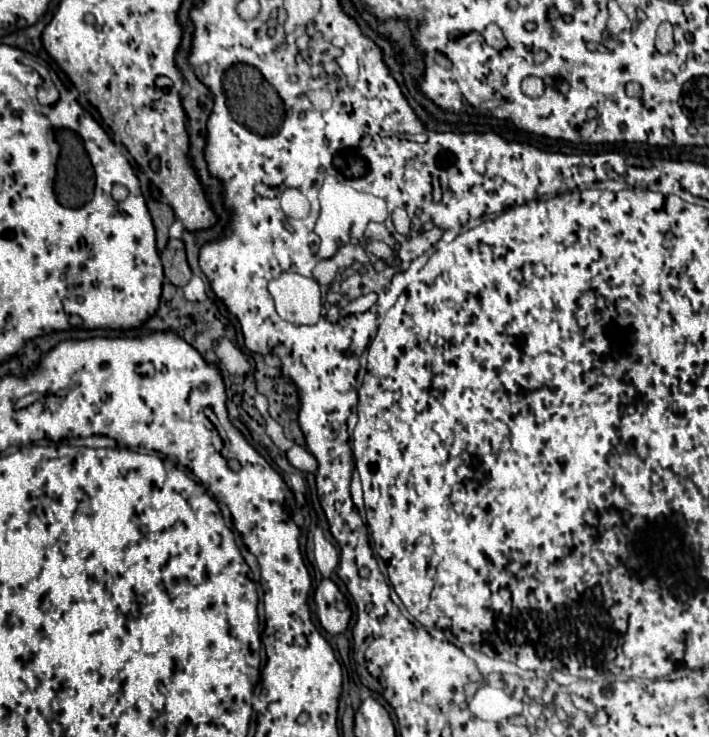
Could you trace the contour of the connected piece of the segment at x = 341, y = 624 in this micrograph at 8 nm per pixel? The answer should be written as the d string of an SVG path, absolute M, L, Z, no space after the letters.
M322 580L314 594L316 606L318 606L318 620L322 628L328 634L342 634L352 618L352 610L344 598L344 594L338 590L338 586L332 580Z

